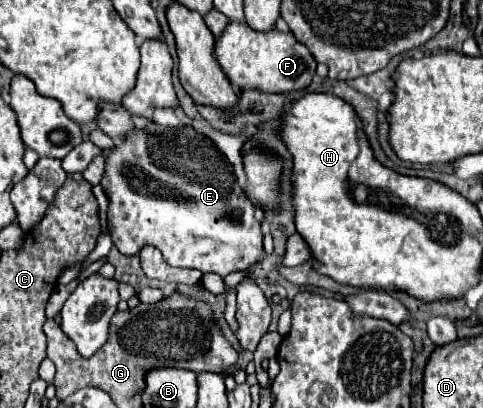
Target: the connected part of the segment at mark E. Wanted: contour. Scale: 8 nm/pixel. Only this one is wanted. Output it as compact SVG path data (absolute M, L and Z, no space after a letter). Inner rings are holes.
M147 122L143 130L129 132L119 146L107 152L101 186L109 198L109 236L115 248L125 256L139 254L143 246L155 246L161 250L163 260L169 266L195 268L203 274L213 272L221 278L231 272L245 272L259 262L259 254L263 252L263 234L261 224L255 218L255 206L237 184L233 166L225 154L189 124L163 128Z

